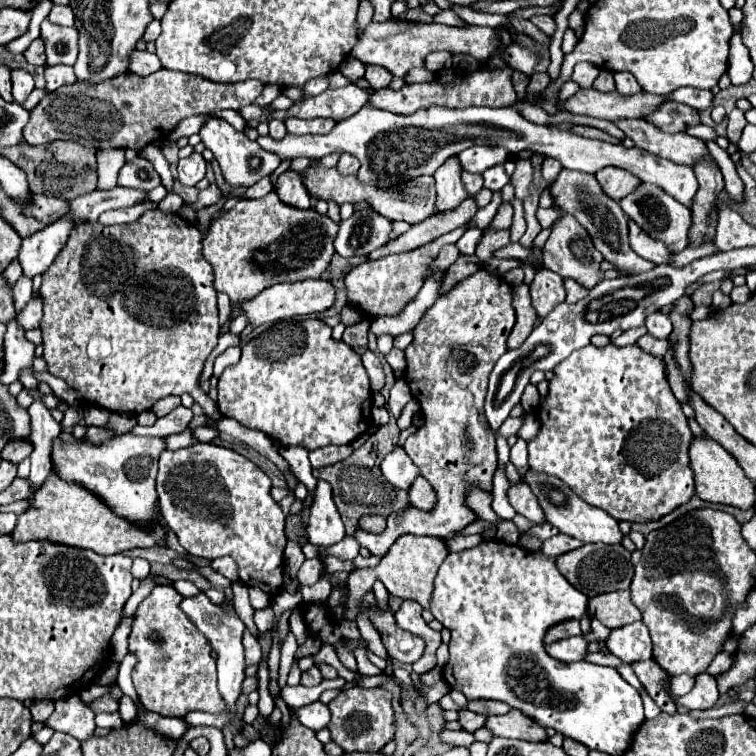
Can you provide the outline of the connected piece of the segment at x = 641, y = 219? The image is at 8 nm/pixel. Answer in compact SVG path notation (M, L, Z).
M640 182L632 194L626 194L620 200L620 206L630 216L630 220L634 220L652 238L662 240L670 252L680 252L688 246L688 230L692 224L692 212L686 206L682 206L678 200L674 200L670 194L666 194L660 186Z

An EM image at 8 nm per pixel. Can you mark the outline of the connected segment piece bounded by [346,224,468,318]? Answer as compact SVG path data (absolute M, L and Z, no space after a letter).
M468 224L444 234L442 238L436 238L434 242L416 248L414 252L404 252L404 254L390 254L378 260L368 260L356 268L352 268L352 272L346 276L346 290L348 290L348 302L360 310L366 318L376 318L376 316L396 316L404 310L404 306L418 294L418 290L422 288L422 274L426 272L426 266L430 266L430 262L434 260L434 254L438 254L438 250L444 244L454 244L458 242L458 238L468 230Z

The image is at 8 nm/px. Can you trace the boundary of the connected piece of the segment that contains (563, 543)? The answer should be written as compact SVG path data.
M556 534L554 538L544 540L542 552L544 554L550 554L550 556L560 556L560 554L566 554L566 552L570 552L574 548L580 548L582 544L584 544L582 540L576 540L576 538L564 536L564 534Z

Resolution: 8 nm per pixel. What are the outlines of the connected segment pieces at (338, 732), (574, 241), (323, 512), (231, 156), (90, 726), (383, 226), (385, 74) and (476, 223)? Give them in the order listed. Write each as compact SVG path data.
M352 686L340 692L330 704L330 738L336 742L344 752L380 752L386 742L394 738L396 732L396 718L392 708L392 692L384 688L360 688Z
M566 214L566 222L558 222L558 226L552 230L550 238L546 240L544 248L542 248L542 254L544 254L544 266L556 274L560 274L562 278L572 278L576 280L578 284L586 286L588 290L592 290L600 280L600 262L604 260L602 254L594 248L592 244L592 238L588 236L586 228L578 224L576 218L570 218Z
M318 480L316 500L310 508L310 522L308 522L308 542L318 546L318 558L324 560L326 548L340 542L346 536L340 514L332 500L332 488L328 482Z
M210 118L202 130L200 130L200 138L204 142L204 146L208 150L212 150L214 158L218 160L220 164L220 170L222 170L222 176L224 180L230 184L230 186L244 186L244 188L250 188L254 186L260 178L264 176L270 176L278 166L278 158L274 158L274 154L266 154L266 150L262 150L256 142L248 140L242 132L234 130L226 120L220 120L220 118Z
M66 696L54 702L54 712L52 716L44 722L44 726L52 728L54 732L64 732L72 734L78 740L90 738L94 734L94 712L84 706L78 696Z
M370 208L354 212L352 218L340 222L338 236L334 238L334 250L342 258L364 258L376 248L380 248L390 234L392 222L380 218Z
M366 65L364 78L368 80L368 84L378 90L378 88L386 88L392 80L392 74L385 68L378 65Z
M501 191L493 192L491 202L487 206L477 210L474 217L470 220L469 228L484 230L491 223L501 203Z

